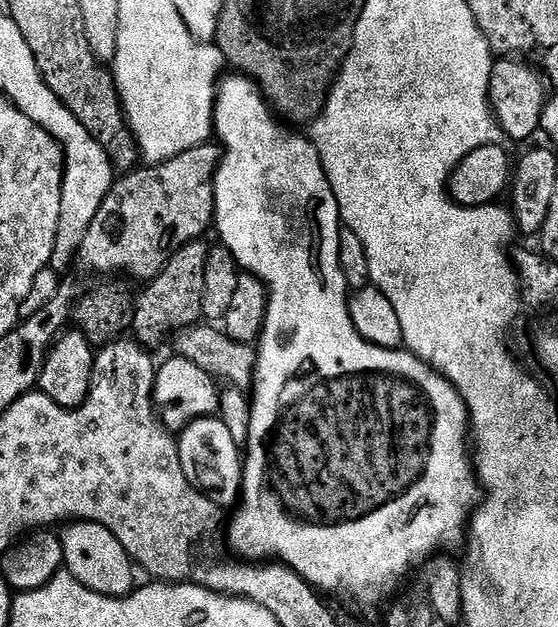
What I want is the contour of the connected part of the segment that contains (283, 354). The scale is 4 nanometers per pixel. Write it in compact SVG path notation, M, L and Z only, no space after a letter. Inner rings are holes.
M225 77L216 91L214 134L217 139L220 137L218 142L223 150L220 166L216 170L214 230L220 233L219 241L232 253L241 271L253 274L263 282L268 290L268 307L264 331L260 334L256 350L256 377L250 391L250 436L242 454L244 482L240 485L237 514L233 516L232 523L226 526L228 542L233 552L241 554L244 557L241 559L249 563L264 564L275 560L279 565L289 566L295 574L316 587L321 595L337 594L340 598L353 598L360 606L376 606L383 600L384 592L402 585L404 577L415 566L423 567L437 552L452 552L448 550L465 545L470 512L475 511L482 494L482 486L470 457L468 405L440 371L427 366L415 354L408 353L404 348L387 350L370 344L354 328L354 320L350 320L348 311L348 281L340 267L340 209L322 168L320 153L312 141L300 135L303 133L277 121L259 86L252 79L232 77L236 78Z

